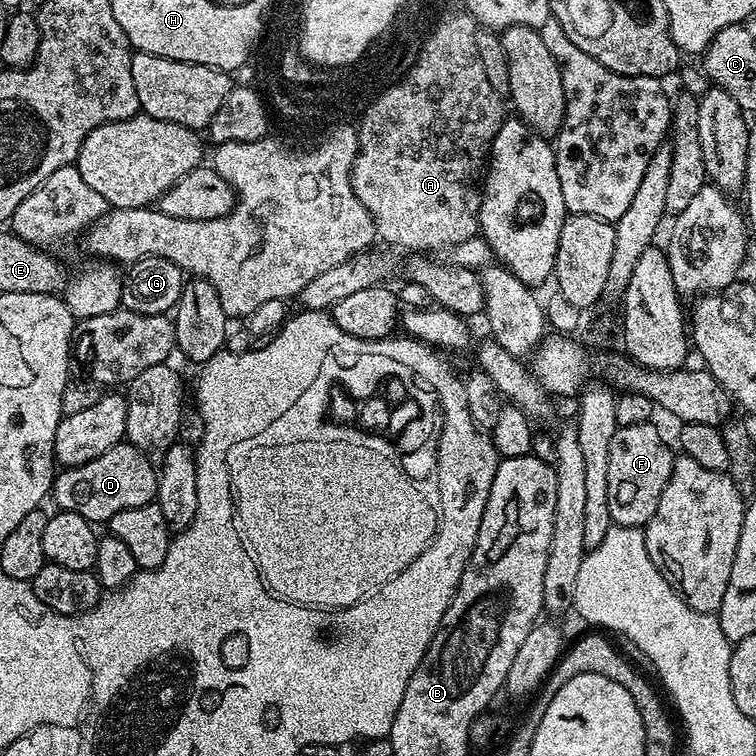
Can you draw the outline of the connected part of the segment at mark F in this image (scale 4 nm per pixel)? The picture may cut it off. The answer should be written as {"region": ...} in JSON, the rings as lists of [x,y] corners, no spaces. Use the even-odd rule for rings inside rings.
{"region":[[[649,422],[638,426],[619,426],[610,441],[610,471],[606,486],[613,524],[643,528],[658,510],[658,498],[662,498],[662,490],[666,490],[666,482],[670,482],[674,452],[668,449],[667,442],[660,437],[654,425]]]}

